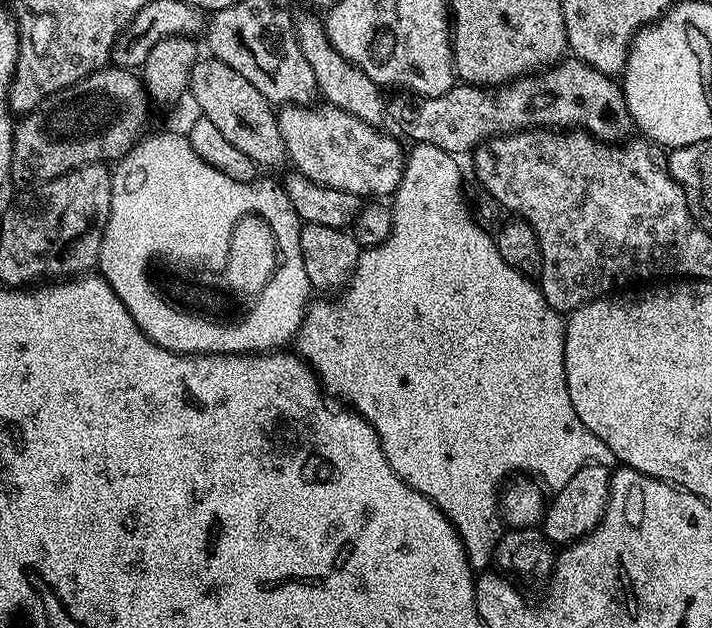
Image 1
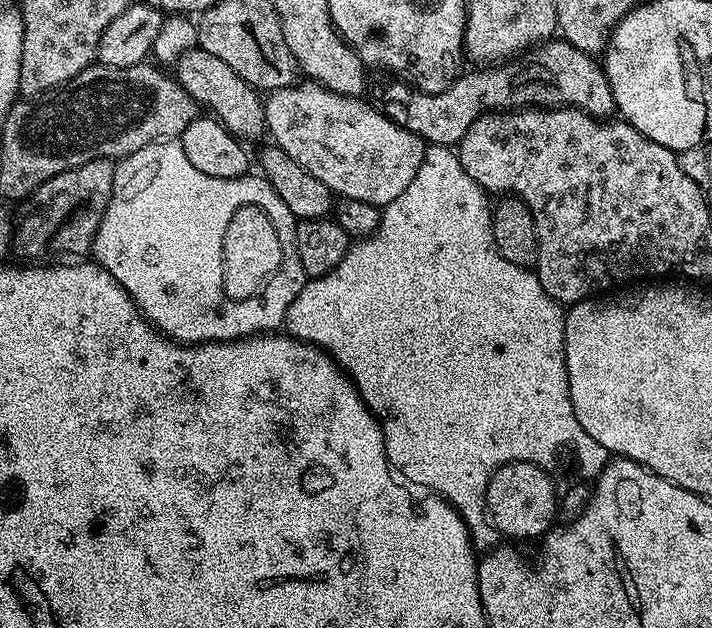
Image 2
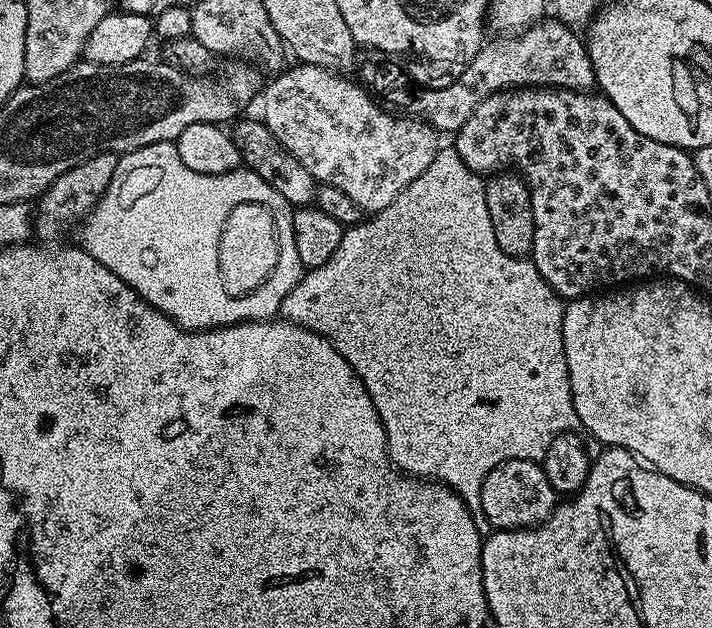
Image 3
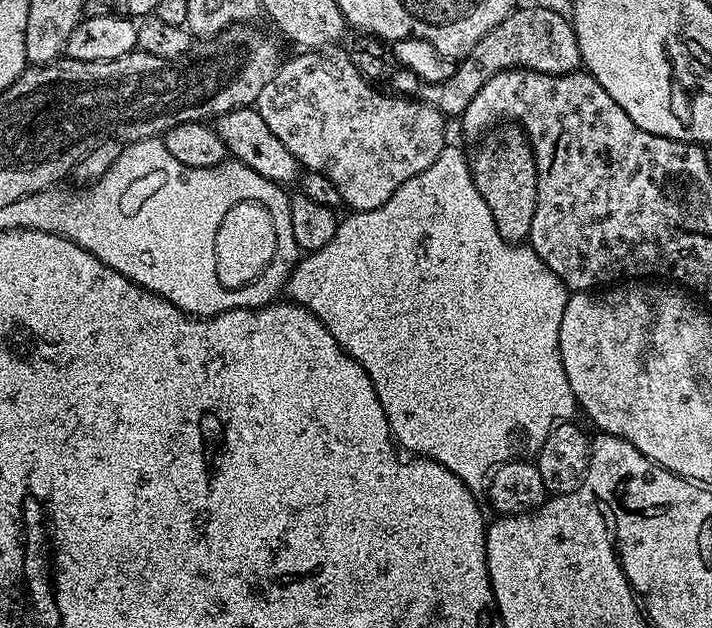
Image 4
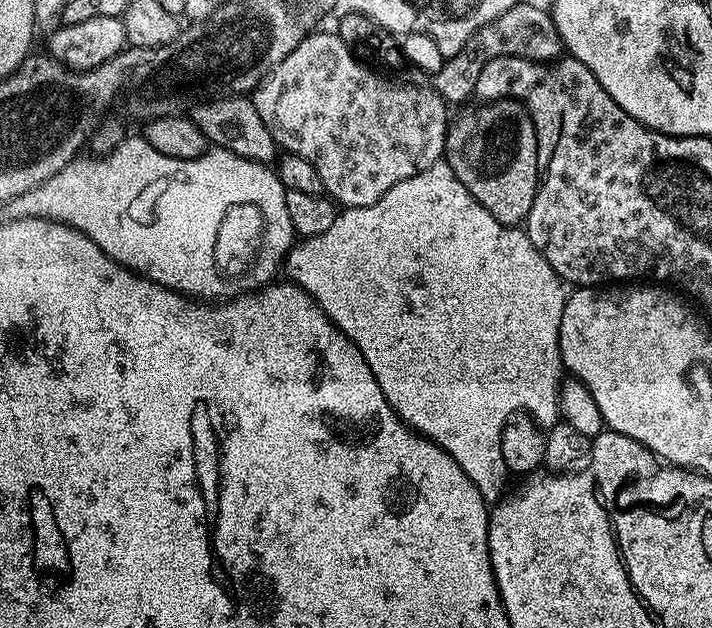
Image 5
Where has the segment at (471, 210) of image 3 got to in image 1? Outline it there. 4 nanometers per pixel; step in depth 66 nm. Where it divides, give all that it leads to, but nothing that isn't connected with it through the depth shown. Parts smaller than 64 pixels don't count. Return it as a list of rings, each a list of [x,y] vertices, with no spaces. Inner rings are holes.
[[[413,143],[411,147],[406,156],[400,185],[396,187],[390,200],[392,233],[386,238],[386,242],[361,251],[352,277],[348,279],[343,291],[331,298],[316,298],[320,300],[313,299],[309,303],[300,329],[296,332],[294,348],[300,359],[309,364],[316,373],[317,380],[329,397],[337,396],[338,399],[345,400],[348,403],[345,405],[351,411],[370,422],[397,476],[405,484],[428,497],[442,514],[446,514],[446,518],[456,528],[460,541],[464,543],[464,553],[468,556],[469,564],[473,569],[484,570],[493,563],[496,544],[502,535],[498,493],[509,477],[513,474],[527,474],[529,477],[538,478],[545,489],[557,490],[566,486],[578,470],[593,462],[611,461],[613,454],[606,442],[590,434],[590,430],[582,426],[582,418],[574,414],[574,402],[570,402],[570,390],[566,386],[564,369],[565,317],[553,310],[550,302],[546,302],[535,279],[514,270],[514,266],[510,266],[506,258],[498,254],[493,233],[488,233],[482,225],[472,221],[472,216],[464,205],[464,176],[460,173],[459,162],[456,161],[459,159],[451,152],[438,150],[438,146]]]

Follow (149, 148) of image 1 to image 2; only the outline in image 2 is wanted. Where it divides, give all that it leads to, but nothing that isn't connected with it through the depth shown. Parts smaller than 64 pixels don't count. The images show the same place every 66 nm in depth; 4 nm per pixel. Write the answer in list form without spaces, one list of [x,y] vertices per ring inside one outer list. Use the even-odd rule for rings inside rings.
[[[176,140],[151,144],[135,152],[133,156],[123,157],[116,164],[114,190],[110,194],[110,202],[100,223],[100,229],[96,231],[96,237],[90,249],[91,255],[96,255],[93,256],[95,263],[108,271],[122,286],[122,290],[126,290],[126,294],[130,294],[130,298],[136,303],[136,308],[143,314],[145,320],[157,332],[164,333],[169,340],[174,340],[177,344],[210,344],[217,340],[243,340],[245,336],[275,333],[283,325],[286,312],[290,310],[290,304],[294,302],[294,298],[298,298],[298,294],[302,290],[306,277],[296,249],[296,225],[298,221],[295,216],[290,214],[290,210],[286,210],[286,202],[282,202],[282,198],[278,198],[278,194],[268,185],[268,181],[264,179],[263,175],[252,175],[245,174],[238,178],[214,178],[210,174],[202,174],[202,170],[198,170],[198,166],[194,166],[194,162],[190,162],[190,158],[186,158],[186,150],[182,150],[182,146]],[[248,204],[264,204],[264,208],[268,208],[268,212],[272,212],[272,216],[276,216],[276,224],[280,224],[280,239],[286,240],[284,276],[276,276],[272,280],[272,288],[267,288],[264,296],[248,300],[248,304],[228,304],[228,300],[224,300],[224,296],[220,296],[220,247],[229,239],[230,229],[237,219],[238,213]]]

